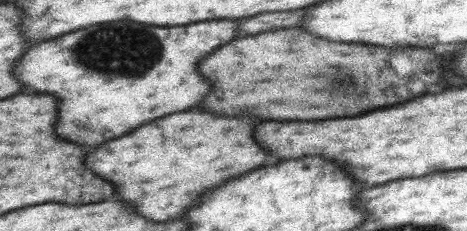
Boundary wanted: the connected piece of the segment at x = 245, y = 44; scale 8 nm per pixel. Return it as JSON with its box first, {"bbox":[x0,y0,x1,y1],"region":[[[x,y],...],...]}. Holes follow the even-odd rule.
{"bbox":[198,27,440,121],"region":[[[300,27],[230,41],[202,59],[198,71],[210,81],[206,103],[198,103],[202,111],[230,117],[252,113],[254,117],[272,121],[364,115],[374,111],[374,107],[392,107],[420,97],[422,89],[440,81],[440,61],[426,47],[386,49],[364,43],[334,43],[310,35]],[[392,73],[396,77],[392,77]]]}

